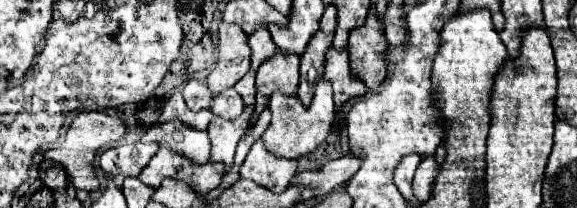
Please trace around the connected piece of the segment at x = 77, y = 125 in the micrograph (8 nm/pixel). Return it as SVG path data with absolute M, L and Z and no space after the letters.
M84 111L84 113L78 113L74 117L74 123L70 125L68 129L68 137L66 141L62 143L62 147L58 149L50 149L46 151L46 159L52 159L52 161L58 161L64 165L64 169L68 171L68 175L72 177L72 183L76 189L84 189L84 191L96 191L100 189L100 183L98 183L98 177L94 173L94 157L100 149L104 149L106 145L118 141L122 135L126 133L126 123L118 117L110 117L106 113L100 113L100 111Z

